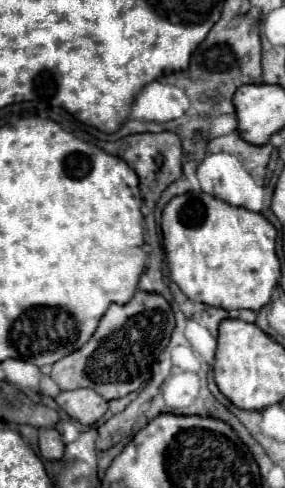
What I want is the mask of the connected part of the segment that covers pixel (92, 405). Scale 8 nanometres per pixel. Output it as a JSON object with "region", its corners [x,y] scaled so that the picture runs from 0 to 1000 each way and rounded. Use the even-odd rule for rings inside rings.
{"region":[[[319,795],[207,803],[193,824],[214,840],[228,840],[256,861],[284,865],[291,873],[333,869],[375,844],[375,824]]]}

